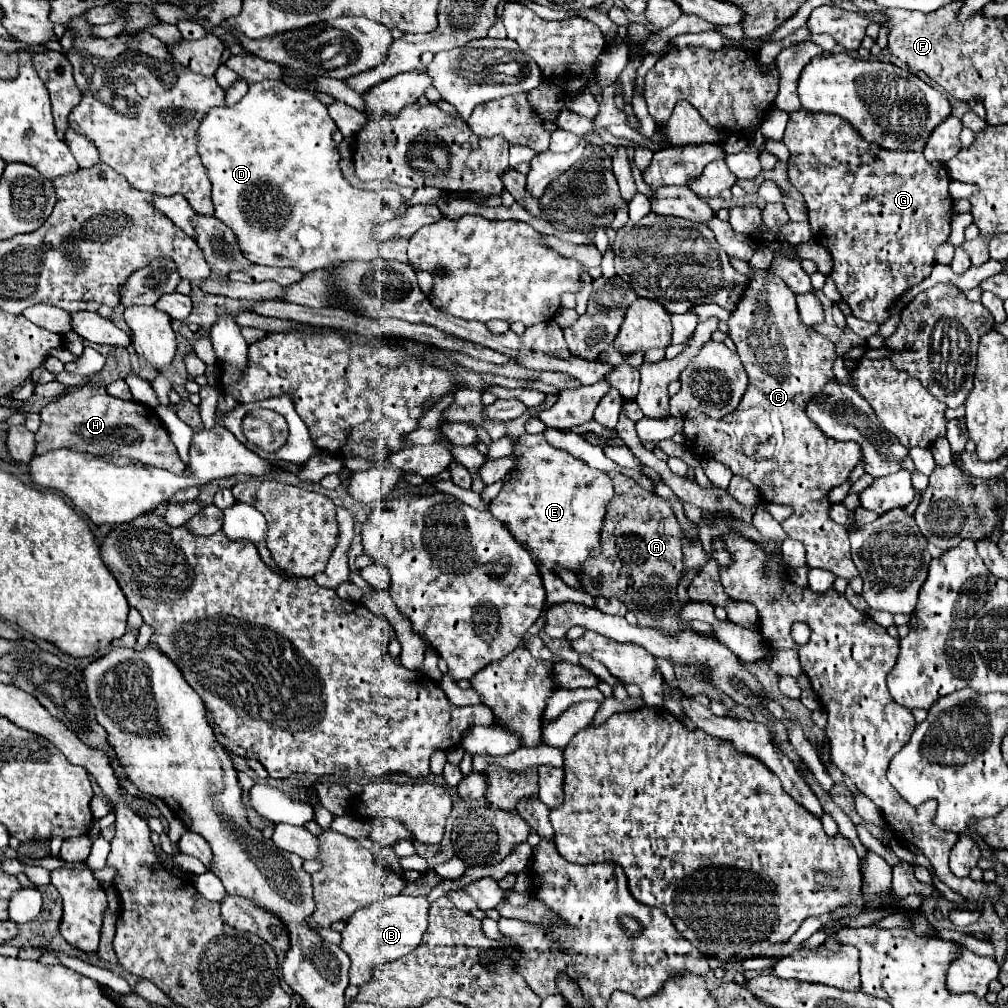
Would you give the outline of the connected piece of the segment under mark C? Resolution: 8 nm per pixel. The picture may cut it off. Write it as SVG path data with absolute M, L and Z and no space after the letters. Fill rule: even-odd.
M773 275L769 281L767 279L749 281L745 297L731 313L727 325L729 337L733 339L737 354L749 375L749 387L739 407L723 419L711 419L697 409L693 411L689 409L683 427L687 445L697 457L719 461L727 465L733 475L749 479L753 487L759 491L759 497L763 501L793 507L793 515L789 515L789 519L783 521L783 529L787 537L797 539L805 545L809 567L831 571L835 577L843 577L847 581L859 577L857 567L851 561L849 531L829 517L833 505L829 501L829 491L835 485L841 485L855 469L855 465L861 459L861 447L855 441L843 443L833 441L833 437L825 437L825 433L821 433L821 429L817 429L817 425L813 425L813 421L809 421L805 413L805 401L817 397L817 393L821 393L829 381L835 381L833 363L837 361L837 351L833 341L821 337L815 329L801 325L795 305L795 293L779 277Z

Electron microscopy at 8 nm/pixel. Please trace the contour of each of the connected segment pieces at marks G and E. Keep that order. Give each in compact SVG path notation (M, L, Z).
M807 109L791 113L783 143L791 151L787 161L789 181L805 197L815 241L833 257L831 279L843 301L857 319L883 323L889 317L893 301L929 277L935 267L935 249L949 239L951 179L945 165L929 163L917 151L889 151L881 145L869 145L869 141L841 117L833 117L831 113L809 113Z
M543 433L521 435L513 447L511 457L515 457L515 465L511 469L513 475L491 501L491 515L505 523L513 539L527 547L551 573L555 573L557 567L581 573L585 559L595 557L593 553L601 551L601 525L607 513L607 505L613 499L613 481L603 471L587 467L569 451L549 445Z

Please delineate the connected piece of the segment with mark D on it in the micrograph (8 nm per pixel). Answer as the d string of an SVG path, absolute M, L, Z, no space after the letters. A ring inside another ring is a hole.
M259 81L249 85L247 95L231 107L213 107L205 119L199 125L199 155L203 159L203 165L209 173L209 179L213 183L213 205L215 205L215 217L221 219L227 227L233 229L233 233L239 239L239 247L245 253L245 257L257 265L269 265L269 267L295 267L301 273L309 273L327 265L333 265L337 261L373 261L379 257L377 253L377 241L371 237L371 231L377 227L377 215L381 211L381 199L375 191L361 191L355 189L347 183L347 179L341 175L339 169L339 151L337 151L337 143L333 141L333 133L335 133L337 125L331 119L327 106L313 93L309 91L301 91L301 89L293 89L289 85L285 85L283 81Z

